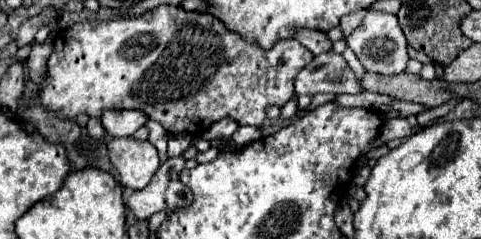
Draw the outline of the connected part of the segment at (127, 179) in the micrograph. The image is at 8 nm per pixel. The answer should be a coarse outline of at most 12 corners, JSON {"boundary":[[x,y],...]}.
{"boundary":[[110,139],[120,183],[144,189],[160,167],[148,141]]}

